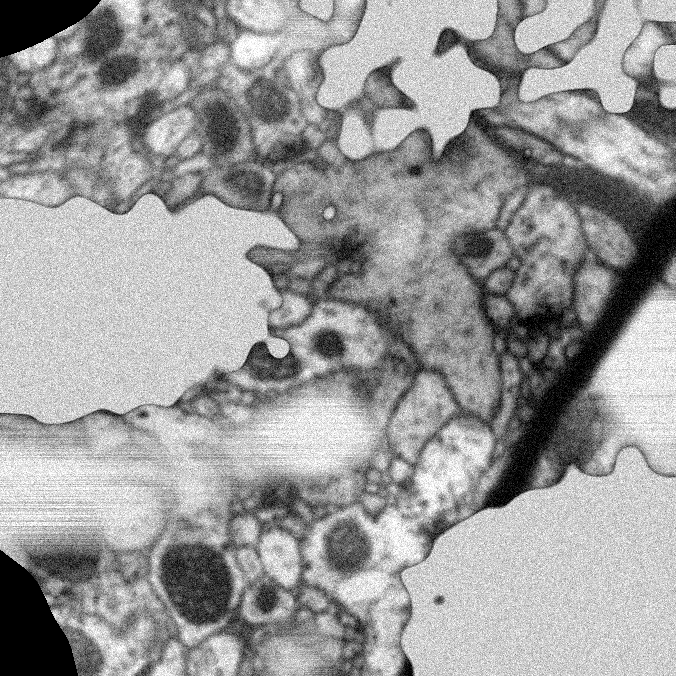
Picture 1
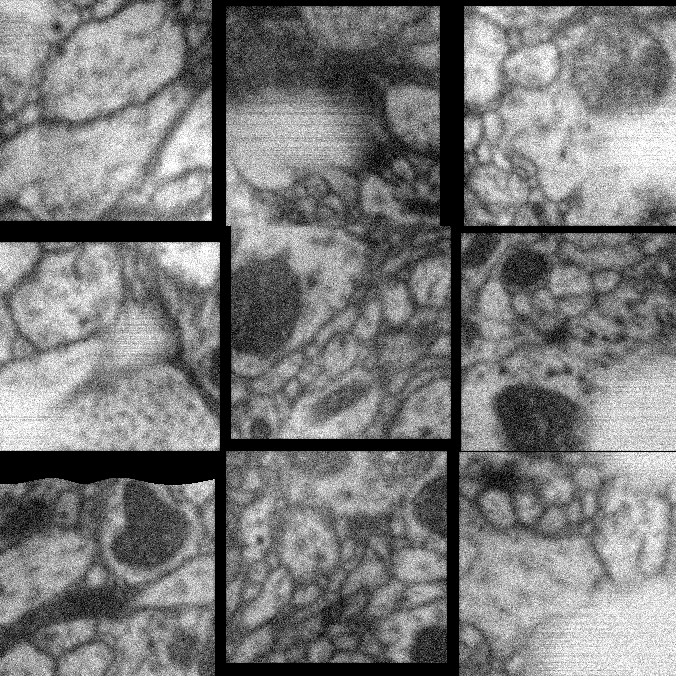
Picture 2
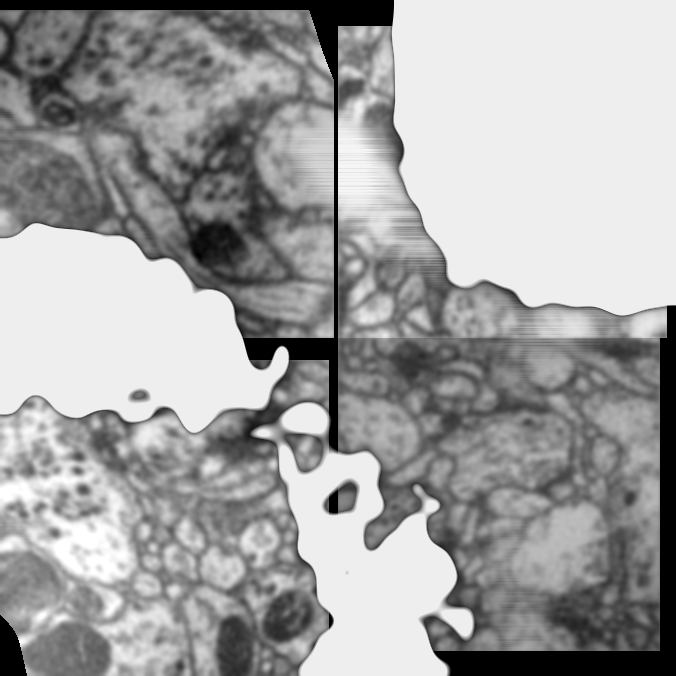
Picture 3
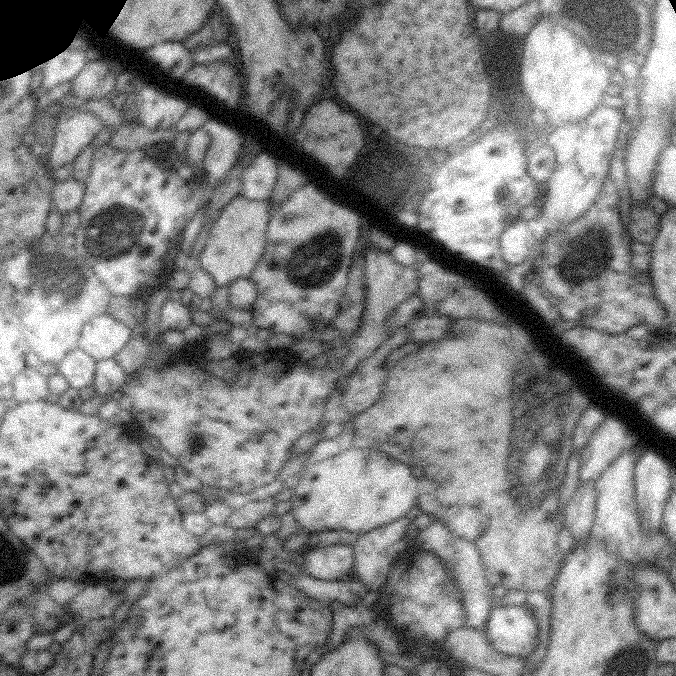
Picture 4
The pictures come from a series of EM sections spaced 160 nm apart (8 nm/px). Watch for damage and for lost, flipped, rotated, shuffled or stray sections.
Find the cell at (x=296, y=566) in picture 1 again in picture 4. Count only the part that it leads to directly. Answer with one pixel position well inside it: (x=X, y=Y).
(x=103, y=338)

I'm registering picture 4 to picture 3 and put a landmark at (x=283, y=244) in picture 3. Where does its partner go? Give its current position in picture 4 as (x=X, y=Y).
(x=624, y=245)

